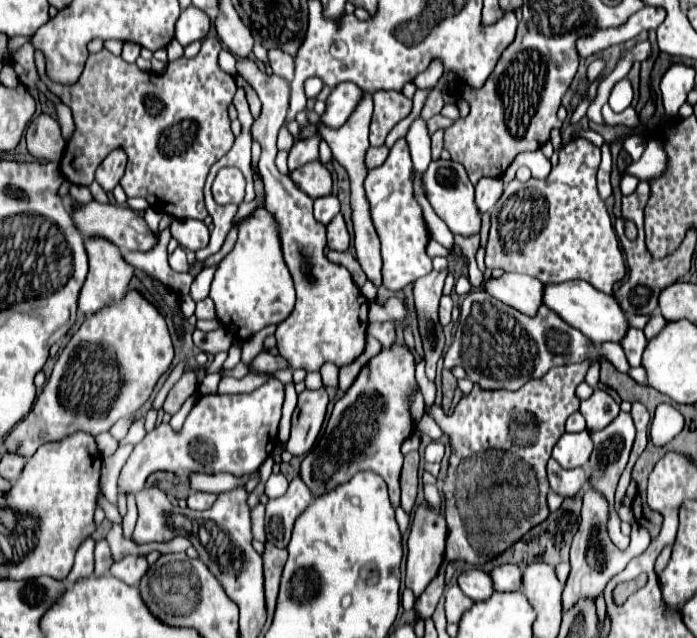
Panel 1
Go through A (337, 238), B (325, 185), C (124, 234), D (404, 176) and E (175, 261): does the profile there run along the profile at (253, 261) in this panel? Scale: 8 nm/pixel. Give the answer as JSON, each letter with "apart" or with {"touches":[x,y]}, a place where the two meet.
{"A":"apart","B":"apart","C":"apart","D":"apart","E":"apart"}

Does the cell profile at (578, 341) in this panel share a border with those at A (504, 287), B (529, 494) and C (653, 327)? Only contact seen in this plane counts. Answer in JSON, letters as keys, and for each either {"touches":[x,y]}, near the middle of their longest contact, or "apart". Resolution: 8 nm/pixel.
{"A":{"touches":[511,306]},"B":{"touches":[532,378]},"C":"apart"}

